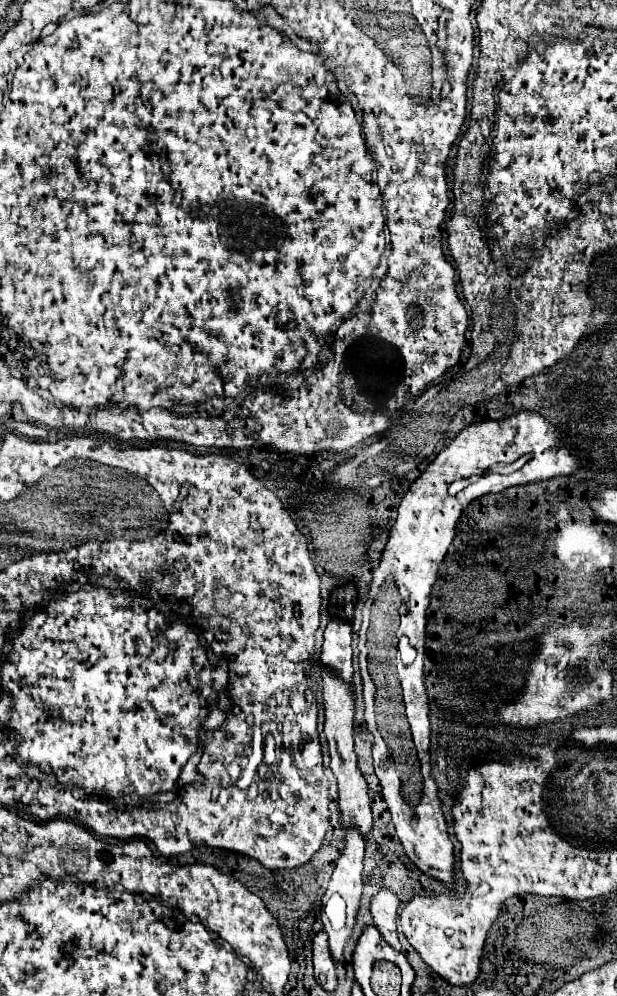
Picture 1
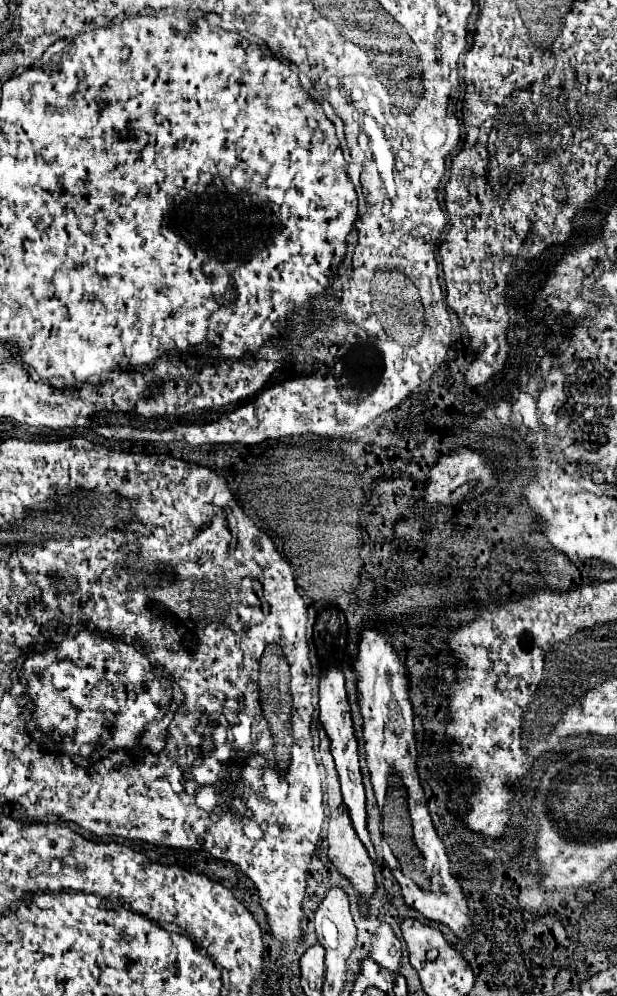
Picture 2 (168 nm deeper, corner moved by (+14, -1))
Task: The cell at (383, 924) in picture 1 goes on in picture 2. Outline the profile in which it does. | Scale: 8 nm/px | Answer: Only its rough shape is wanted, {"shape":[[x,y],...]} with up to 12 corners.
{"shape":[[381,924],[373,934],[371,958],[399,974],[401,942]]}

